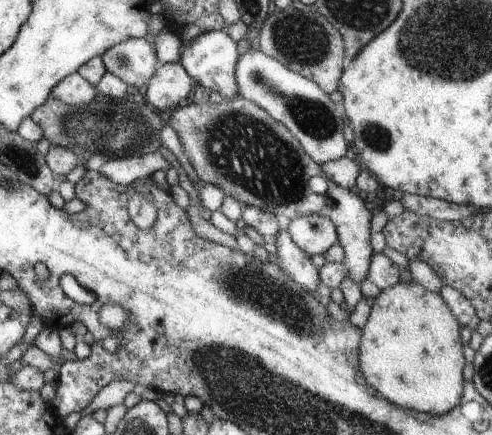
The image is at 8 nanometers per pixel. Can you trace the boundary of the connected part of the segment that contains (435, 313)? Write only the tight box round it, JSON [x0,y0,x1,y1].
[359,280,467,415]

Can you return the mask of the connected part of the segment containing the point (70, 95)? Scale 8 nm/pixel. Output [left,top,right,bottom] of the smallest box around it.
[51,73,98,105]

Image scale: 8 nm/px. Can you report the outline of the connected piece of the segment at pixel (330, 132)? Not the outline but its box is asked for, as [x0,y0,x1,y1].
[235,45,348,166]

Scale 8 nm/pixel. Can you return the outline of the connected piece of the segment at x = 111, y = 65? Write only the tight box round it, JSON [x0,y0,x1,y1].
[101,37,160,91]

